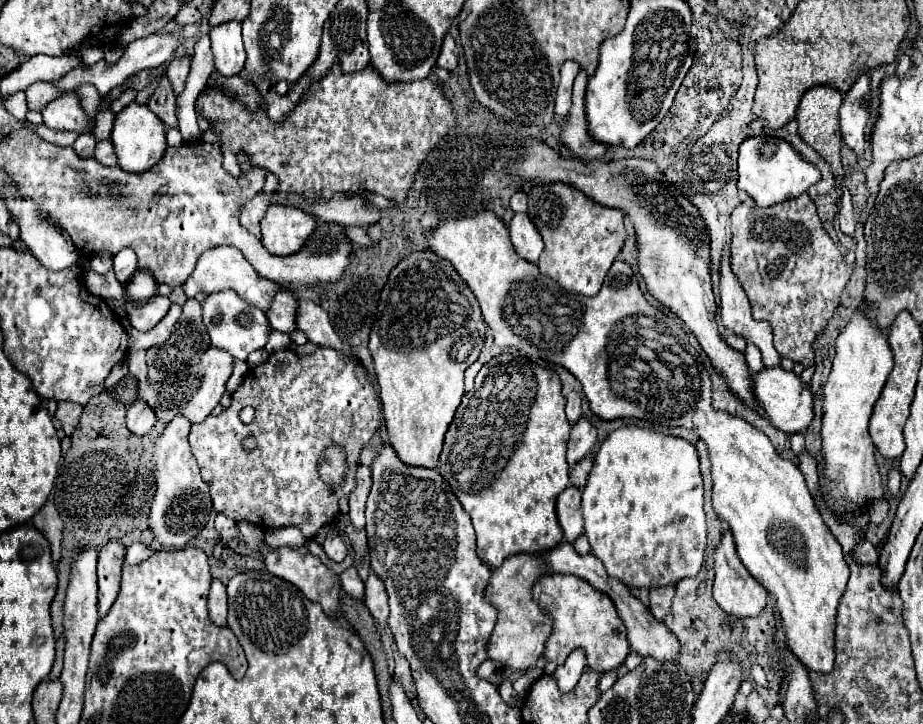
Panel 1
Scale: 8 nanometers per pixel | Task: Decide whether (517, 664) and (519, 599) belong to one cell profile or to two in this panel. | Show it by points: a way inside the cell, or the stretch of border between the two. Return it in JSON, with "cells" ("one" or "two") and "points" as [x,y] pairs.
{"cells":"one","points":[[520,632]]}

